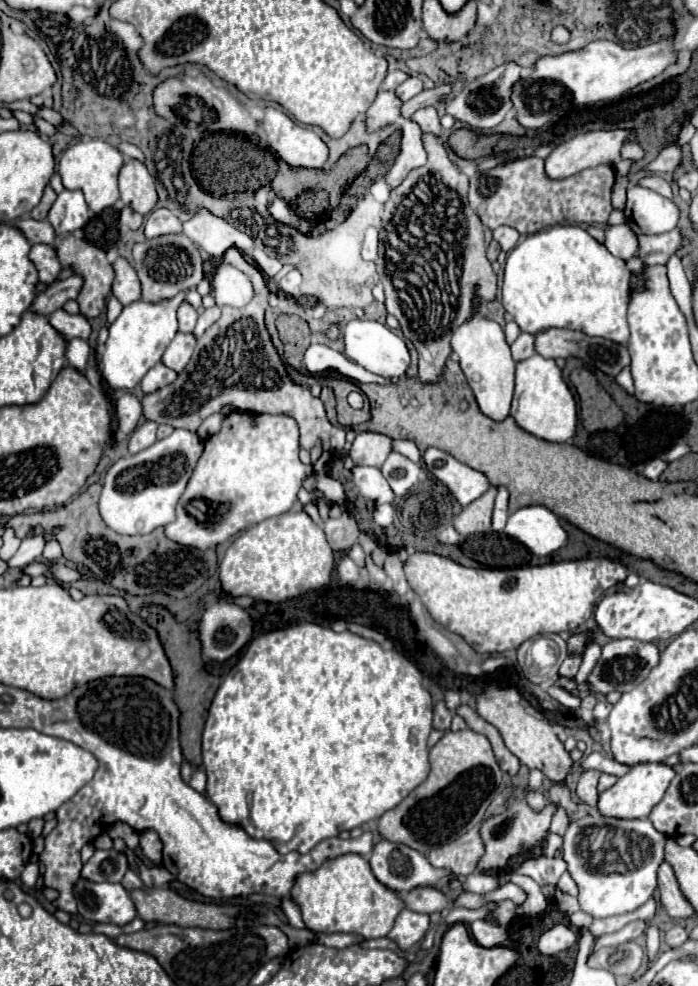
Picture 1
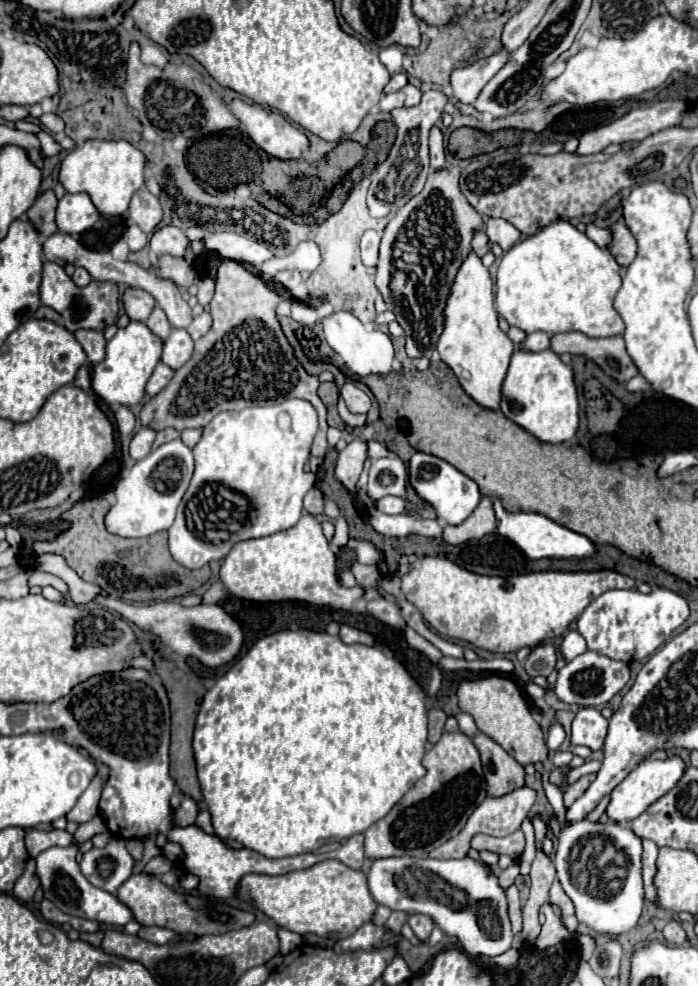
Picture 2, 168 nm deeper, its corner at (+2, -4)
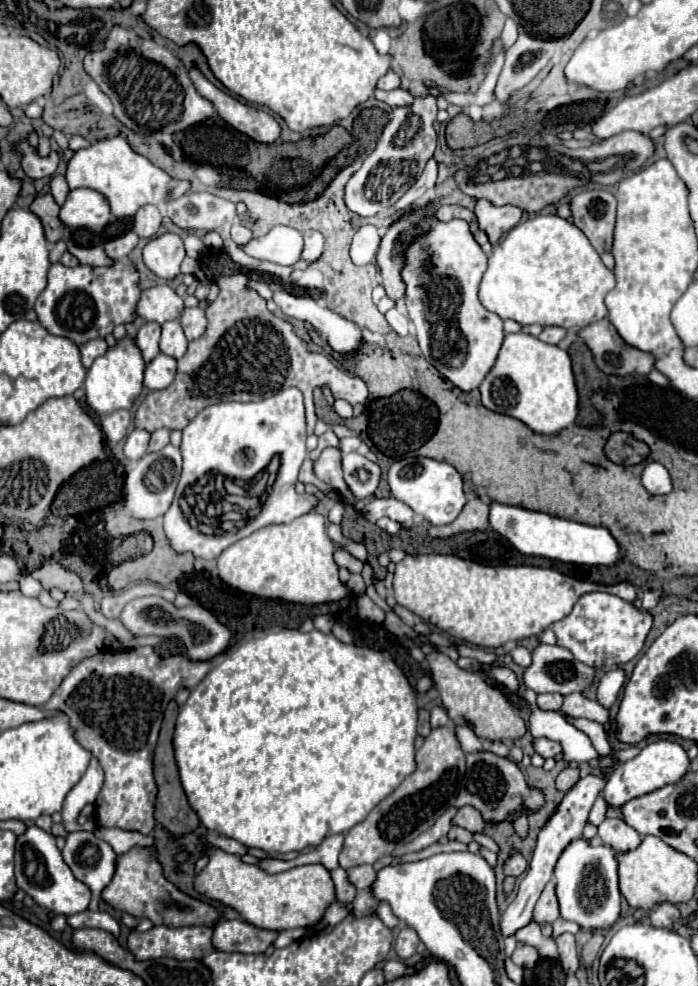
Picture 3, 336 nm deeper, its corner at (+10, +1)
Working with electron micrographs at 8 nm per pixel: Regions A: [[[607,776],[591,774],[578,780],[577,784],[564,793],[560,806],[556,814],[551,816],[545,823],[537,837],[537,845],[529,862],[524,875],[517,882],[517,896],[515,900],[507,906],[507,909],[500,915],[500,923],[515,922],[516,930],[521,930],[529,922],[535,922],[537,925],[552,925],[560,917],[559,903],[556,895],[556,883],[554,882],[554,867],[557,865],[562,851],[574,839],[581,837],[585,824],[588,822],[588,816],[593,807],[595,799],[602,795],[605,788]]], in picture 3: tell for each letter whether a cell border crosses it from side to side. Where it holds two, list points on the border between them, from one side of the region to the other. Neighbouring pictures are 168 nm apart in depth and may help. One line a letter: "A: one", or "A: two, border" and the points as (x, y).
A: two, border (553, 879), (544, 886), (535, 902), (531, 914), (532, 921)

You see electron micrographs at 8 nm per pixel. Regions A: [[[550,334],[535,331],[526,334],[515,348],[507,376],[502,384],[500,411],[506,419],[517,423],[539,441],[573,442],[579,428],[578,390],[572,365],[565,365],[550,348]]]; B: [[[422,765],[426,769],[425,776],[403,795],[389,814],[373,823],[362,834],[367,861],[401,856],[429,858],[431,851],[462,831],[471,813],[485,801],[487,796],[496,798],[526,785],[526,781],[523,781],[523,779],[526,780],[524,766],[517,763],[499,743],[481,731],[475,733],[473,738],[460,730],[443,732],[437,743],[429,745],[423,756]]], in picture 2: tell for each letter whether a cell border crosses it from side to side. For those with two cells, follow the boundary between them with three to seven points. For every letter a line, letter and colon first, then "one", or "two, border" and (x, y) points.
A: two, border (516, 348), (528, 351), (549, 348)
B: two, border (472, 738), (481, 761), (488, 795)

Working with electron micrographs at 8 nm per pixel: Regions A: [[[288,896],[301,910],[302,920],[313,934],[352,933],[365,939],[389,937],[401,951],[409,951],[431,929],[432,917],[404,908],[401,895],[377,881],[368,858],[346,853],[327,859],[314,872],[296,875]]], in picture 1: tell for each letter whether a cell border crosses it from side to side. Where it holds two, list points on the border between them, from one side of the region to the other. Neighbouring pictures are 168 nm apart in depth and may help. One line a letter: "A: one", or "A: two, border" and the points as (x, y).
A: two, border (403, 907), (391, 922), (390, 929), (386, 933), (387, 935)

